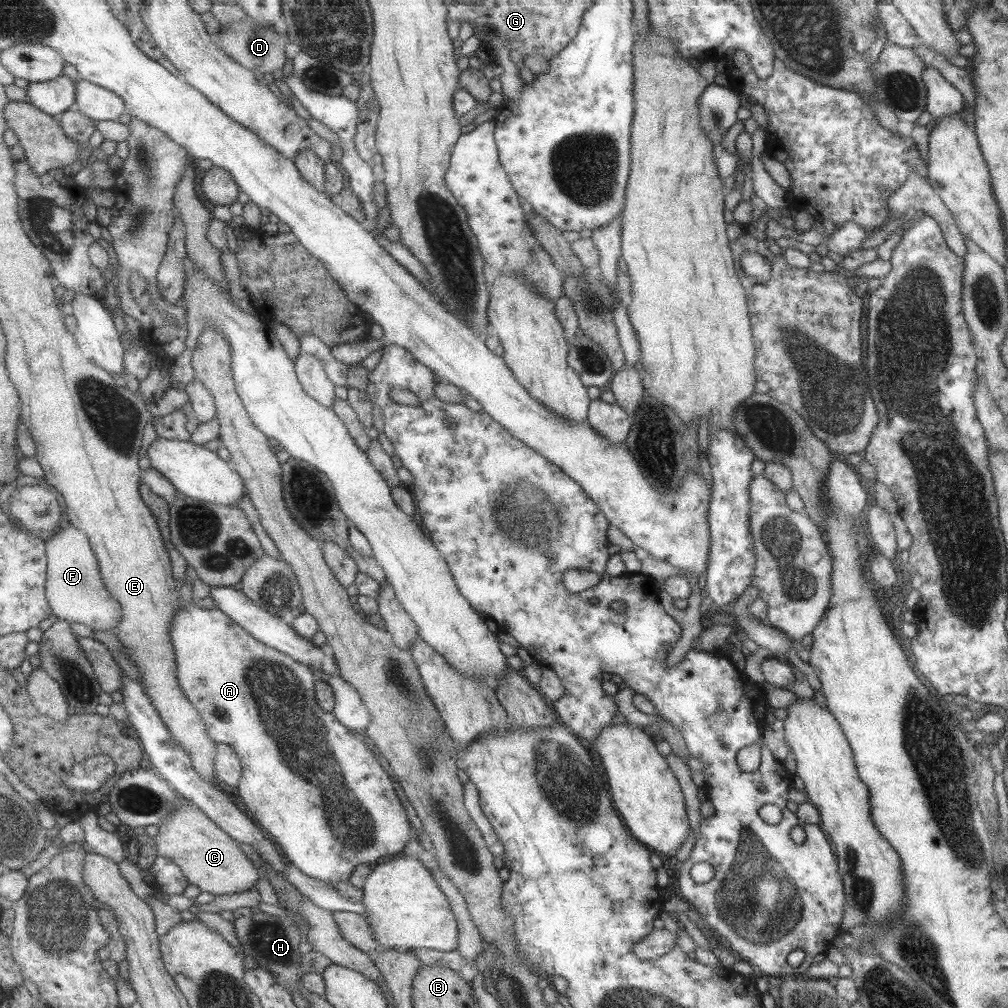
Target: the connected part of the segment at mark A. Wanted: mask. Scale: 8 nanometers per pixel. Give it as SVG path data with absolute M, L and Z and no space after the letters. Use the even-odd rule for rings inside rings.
M186 578L184 582L178 583L180 595L184 600L182 608L177 613L176 620L171 627L171 640L175 648L175 658L177 658L177 678L180 679L181 688L187 698L193 702L193 706L204 716L208 724L210 735L218 742L233 745L240 756L244 776L241 778L239 795L247 806L248 814L269 834L281 848L289 862L297 865L305 874L324 880L338 883L339 881L349 882L353 871L359 864L369 864L377 862L384 856L400 856L404 848L411 839L421 839L422 835L415 832L407 818L407 812L401 804L401 798L395 792L395 786L385 772L385 768L379 764L375 758L373 750L367 746L363 739L363 732L357 732L347 728L336 717L333 711L325 711L319 704L316 696L316 681L318 678L315 672L305 664L293 660L291 656L269 647L267 644L257 640L253 634L249 633L243 626L237 624L228 614L219 609L201 609L195 606L196 598L193 598L193 586ZM287 748L319 748L319 750L287 750Z

